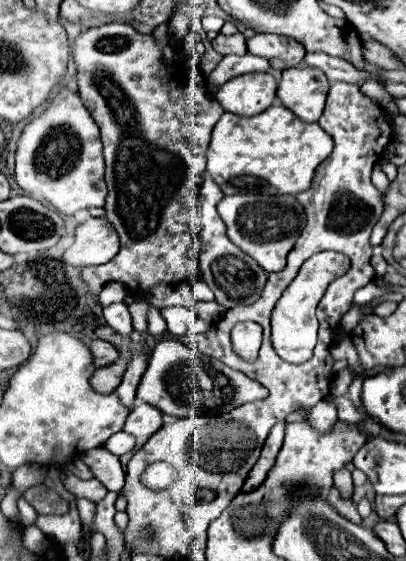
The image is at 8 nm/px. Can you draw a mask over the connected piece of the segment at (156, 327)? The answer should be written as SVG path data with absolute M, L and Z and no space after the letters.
M150 308L150 314L148 314L148 334L160 336L164 332L166 332L166 322L160 316L160 310L158 308Z

